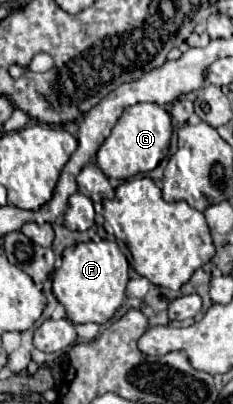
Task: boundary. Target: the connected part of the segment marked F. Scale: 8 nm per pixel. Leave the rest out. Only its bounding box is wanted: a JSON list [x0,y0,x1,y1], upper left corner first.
[52,239,129,324]

